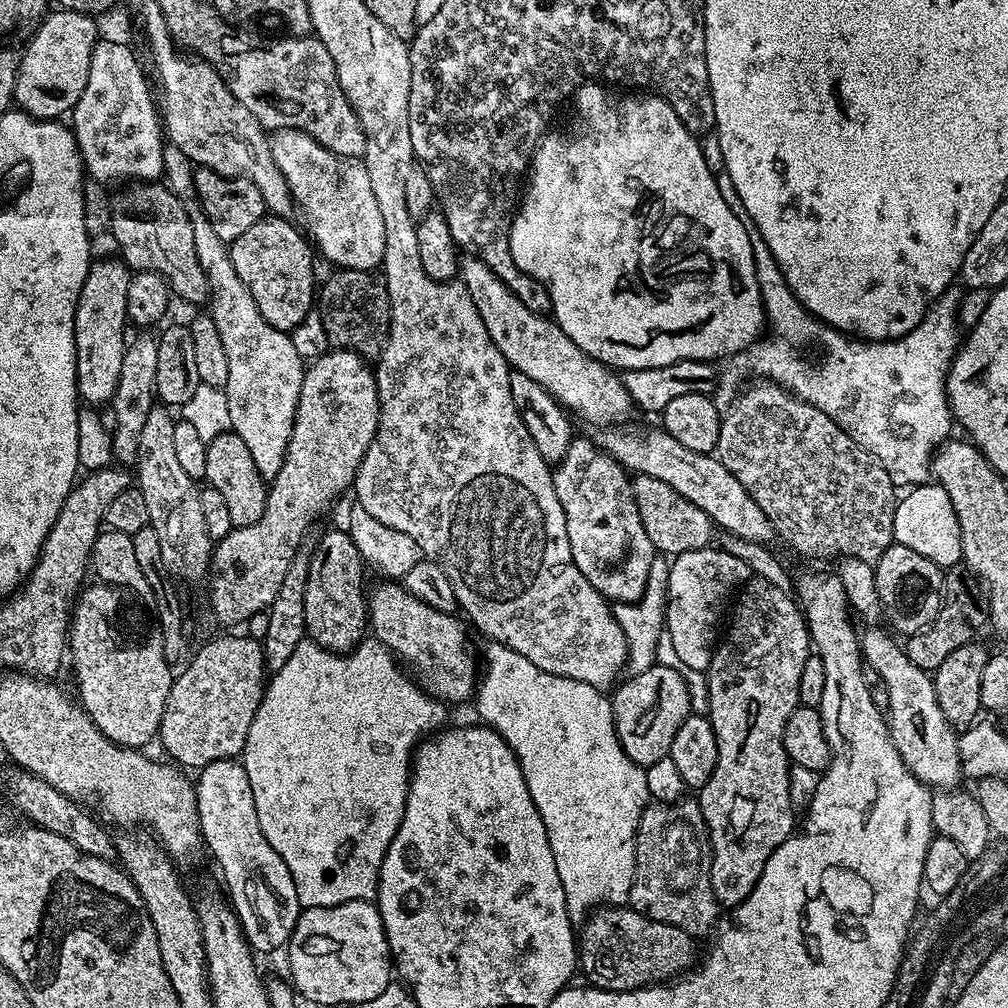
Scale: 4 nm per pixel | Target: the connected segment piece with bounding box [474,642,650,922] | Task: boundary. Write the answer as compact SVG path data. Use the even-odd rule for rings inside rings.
M492 642L487 646L489 648L484 652L484 660L482 656L482 675L479 677L478 687L474 693L476 712L481 716L477 717L487 727L492 728L498 734L502 734L502 738L514 750L514 754L522 766L522 774L526 778L530 798L534 798L534 806L538 806L538 814L542 814L542 822L546 826L546 834L550 838L550 850L554 854L554 866L558 866L558 878L562 878L562 890L566 894L568 916L573 922L580 922L585 919L589 910L595 910L601 906L627 905L630 886L634 882L634 874L636 873L636 831L640 825L642 814L650 803L650 797L645 769L634 763L626 754L626 750L622 750L622 742L618 738L614 726L611 699L601 689L590 686L586 682L578 682L574 678L562 678L550 674L546 670L538 670L538 666L534 666L534 662L530 662L530 658L522 658L522 654L510 650L505 644Z

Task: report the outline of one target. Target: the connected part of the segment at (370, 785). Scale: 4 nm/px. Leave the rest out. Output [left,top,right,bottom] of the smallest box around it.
[242,638,449,909]

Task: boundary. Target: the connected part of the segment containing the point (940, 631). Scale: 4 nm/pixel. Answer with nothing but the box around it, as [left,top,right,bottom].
[902,562,989,674]

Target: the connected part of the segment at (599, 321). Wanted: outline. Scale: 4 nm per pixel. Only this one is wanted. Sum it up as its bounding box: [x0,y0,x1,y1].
[508,84,766,370]

